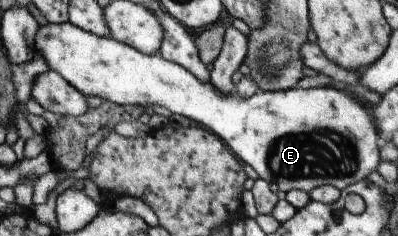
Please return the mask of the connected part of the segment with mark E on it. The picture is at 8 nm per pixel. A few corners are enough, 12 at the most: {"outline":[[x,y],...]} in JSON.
{"outline":[[71,22],[34,55],[86,98],[165,107],[274,190],[365,180],[381,141],[331,88],[220,94]]}

